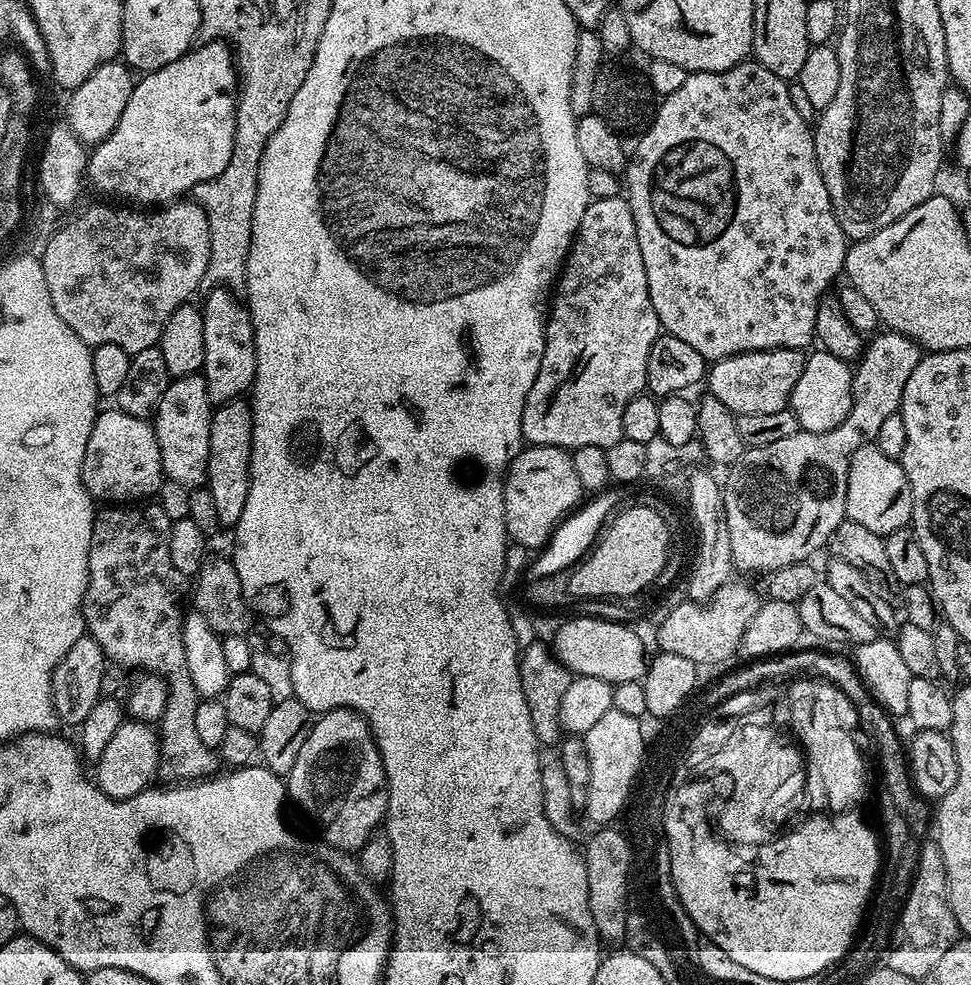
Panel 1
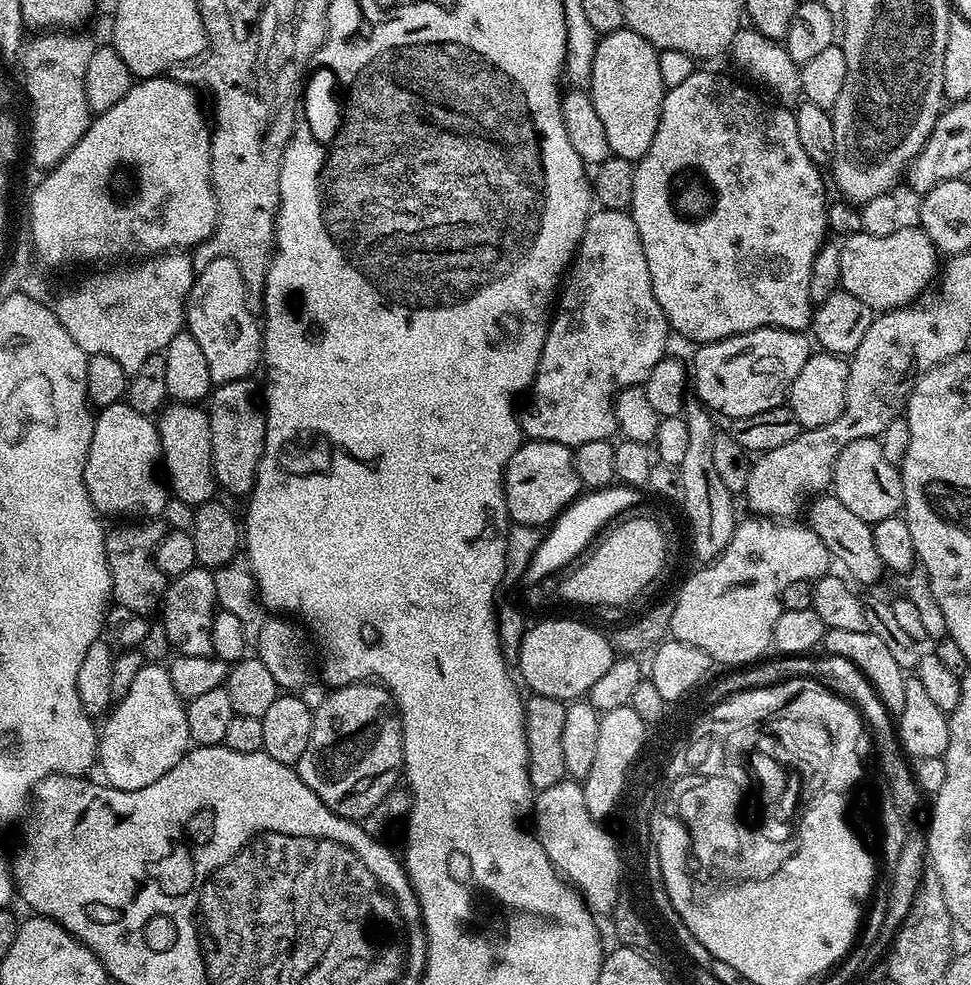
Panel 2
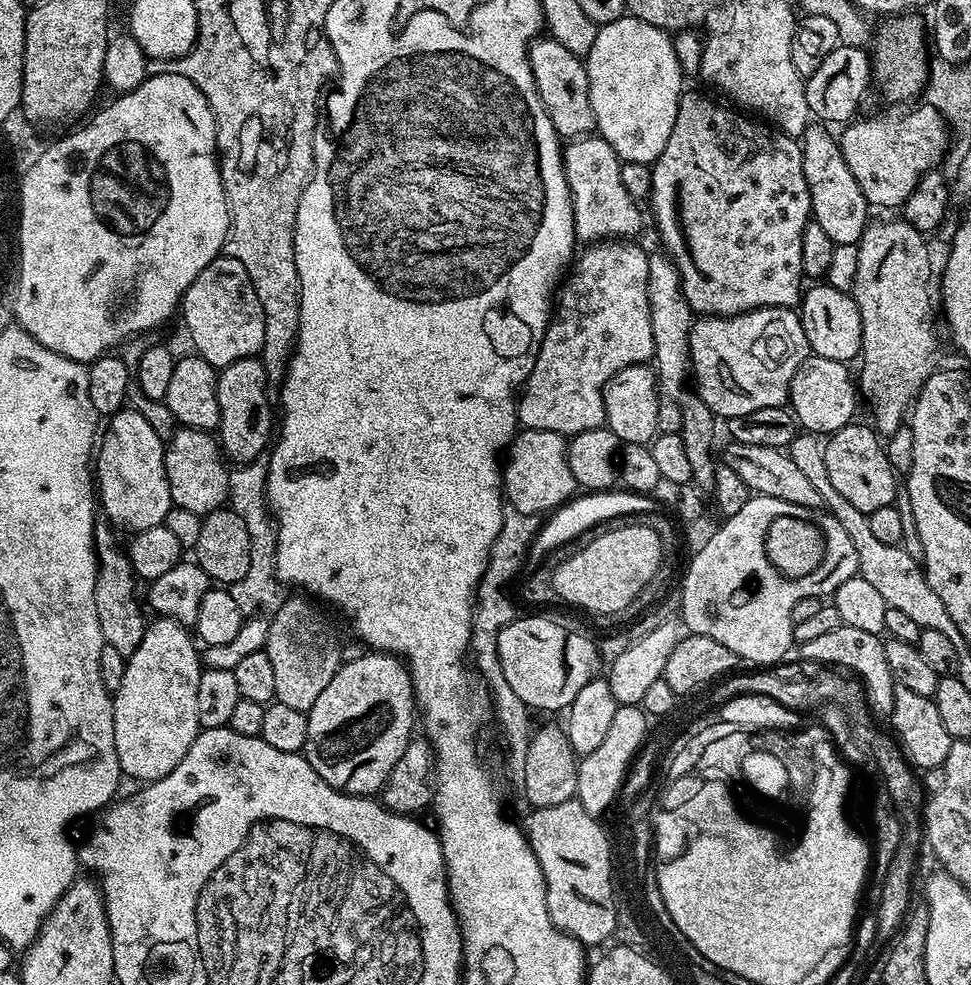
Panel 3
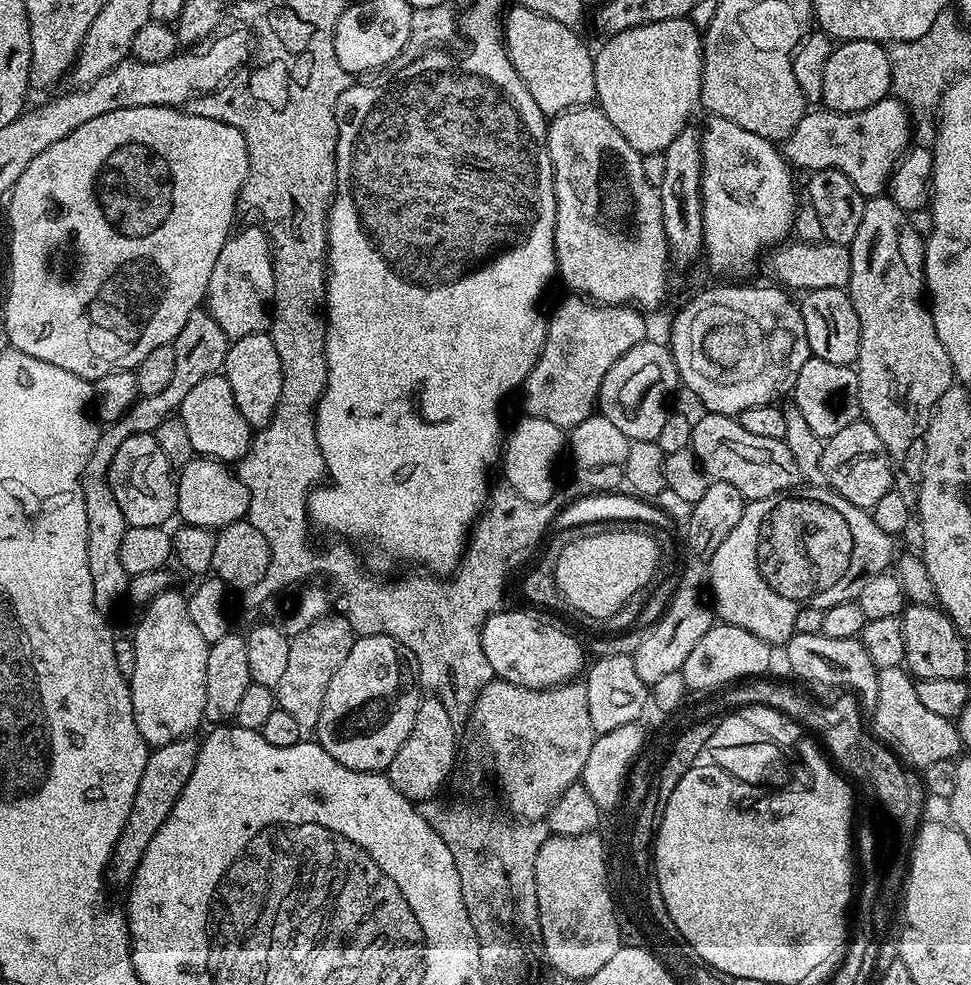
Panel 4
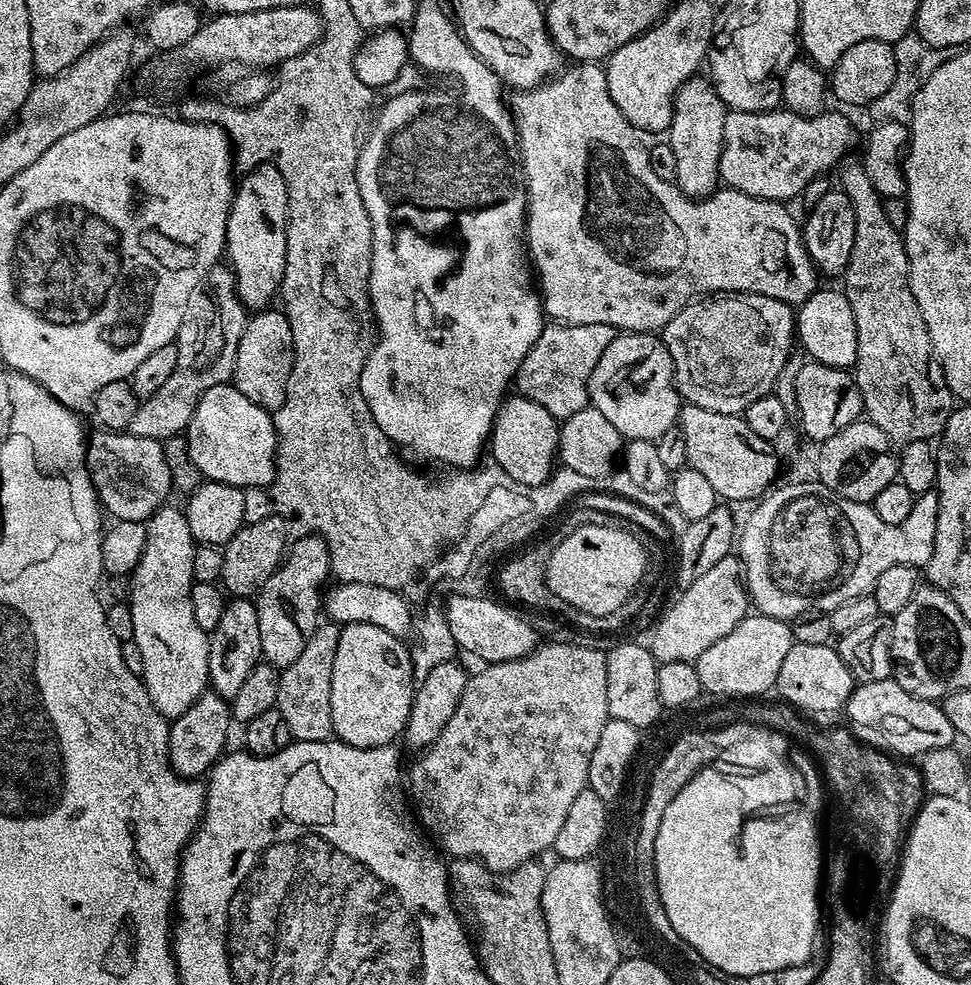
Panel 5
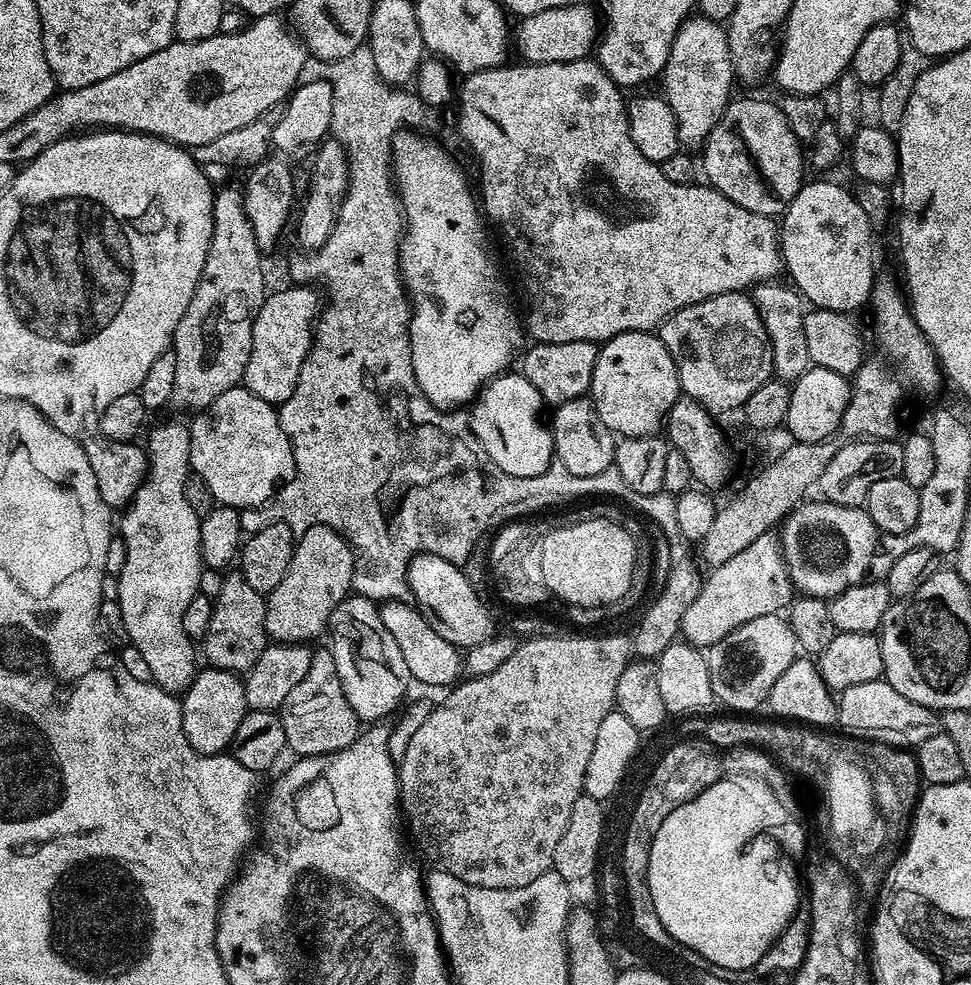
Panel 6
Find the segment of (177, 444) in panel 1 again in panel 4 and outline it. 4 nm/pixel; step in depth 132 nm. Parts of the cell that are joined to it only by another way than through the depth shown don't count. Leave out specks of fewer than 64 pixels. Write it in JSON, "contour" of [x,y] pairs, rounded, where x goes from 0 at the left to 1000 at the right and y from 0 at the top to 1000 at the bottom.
{"contour":[[[199,465],[192,474],[184,476],[180,488],[181,519],[188,531],[226,538],[234,532],[240,532],[243,528],[250,528],[254,525],[257,514],[257,497],[253,497],[253,493],[249,493],[249,489],[241,482],[240,476],[232,468]]]}

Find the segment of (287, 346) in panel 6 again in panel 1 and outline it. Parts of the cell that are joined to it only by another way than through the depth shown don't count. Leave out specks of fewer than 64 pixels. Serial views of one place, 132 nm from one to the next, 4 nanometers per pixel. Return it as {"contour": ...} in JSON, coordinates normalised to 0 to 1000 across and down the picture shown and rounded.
{"contour":[[[254,405],[238,406],[219,417],[216,428],[216,461],[214,462],[214,490],[220,502],[227,536],[242,537],[249,518],[253,515],[253,502],[257,502],[257,461],[260,460],[260,412]]]}

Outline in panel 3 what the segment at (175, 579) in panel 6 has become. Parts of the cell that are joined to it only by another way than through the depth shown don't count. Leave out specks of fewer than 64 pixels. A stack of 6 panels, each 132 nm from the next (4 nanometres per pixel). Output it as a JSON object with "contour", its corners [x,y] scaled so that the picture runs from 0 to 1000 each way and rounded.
{"contour":[[[166,624],[161,628],[163,629],[159,630],[158,634],[156,630],[149,637],[146,644],[146,652],[142,652],[142,660],[138,660],[138,664],[130,667],[132,675],[130,676],[130,684],[126,684],[126,696],[122,696],[122,701],[115,708],[115,720],[117,721],[117,757],[122,761],[124,782],[129,789],[137,788],[138,791],[144,792],[143,794],[156,794],[171,790],[171,786],[175,786],[175,782],[179,782],[179,778],[183,778],[183,774],[187,774],[187,770],[192,770],[192,761],[196,761],[200,749],[208,742],[204,733],[204,688],[208,681],[208,666],[204,661],[203,651],[193,637],[189,637],[173,624]]]}

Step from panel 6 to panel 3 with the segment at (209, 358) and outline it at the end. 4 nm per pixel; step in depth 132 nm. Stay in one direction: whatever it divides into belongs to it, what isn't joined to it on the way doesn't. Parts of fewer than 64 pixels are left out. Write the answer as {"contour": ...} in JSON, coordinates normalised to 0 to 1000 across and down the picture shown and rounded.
{"contour":[[[100,531],[95,537],[95,554],[99,557],[99,590],[97,591],[97,619],[101,619],[101,631],[105,648],[109,654],[117,656],[122,664],[129,668],[142,660],[146,644],[150,637],[148,621],[144,618],[144,609],[140,606],[142,586],[136,580],[136,572],[129,553],[124,552],[120,537],[114,531]]]}

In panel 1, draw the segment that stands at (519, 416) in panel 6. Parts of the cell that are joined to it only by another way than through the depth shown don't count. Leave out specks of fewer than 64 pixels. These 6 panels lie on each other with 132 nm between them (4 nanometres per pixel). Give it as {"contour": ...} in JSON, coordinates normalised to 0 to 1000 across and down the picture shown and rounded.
{"contour":[[[554,451],[551,453],[541,454],[535,461],[532,461],[528,467],[527,472],[523,475],[523,482],[519,484],[519,517],[521,518],[521,538],[523,539],[524,549],[533,551],[539,556],[545,558],[556,558],[560,556],[561,552],[568,544],[568,540],[579,531],[586,521],[590,519],[598,511],[599,496],[595,489],[595,481],[591,478],[591,469],[589,468],[588,462],[582,456],[579,455],[567,455],[561,451]]]}

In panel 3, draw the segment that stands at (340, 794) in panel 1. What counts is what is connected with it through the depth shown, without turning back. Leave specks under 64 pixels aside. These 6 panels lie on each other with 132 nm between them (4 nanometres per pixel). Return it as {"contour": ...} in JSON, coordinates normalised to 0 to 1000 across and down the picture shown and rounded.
{"contour":[[[386,660],[376,661],[376,666],[367,666],[364,670],[355,669],[351,673],[349,680],[344,684],[344,688],[340,688],[340,693],[336,695],[336,701],[332,701],[332,705],[327,705],[327,709],[323,713],[323,717],[317,724],[317,748],[313,754],[312,768],[319,774],[319,778],[323,778],[323,782],[327,782],[327,786],[340,798],[344,798],[350,804],[355,804],[361,808],[382,808],[386,809],[394,800],[398,790],[402,786],[402,782],[406,782],[406,774],[410,774],[410,770],[414,770],[414,765],[418,761],[420,752],[425,750],[424,743],[424,719],[426,723],[426,704],[424,702],[424,683],[420,681],[417,671],[411,666],[405,666],[398,662],[388,662]]]}

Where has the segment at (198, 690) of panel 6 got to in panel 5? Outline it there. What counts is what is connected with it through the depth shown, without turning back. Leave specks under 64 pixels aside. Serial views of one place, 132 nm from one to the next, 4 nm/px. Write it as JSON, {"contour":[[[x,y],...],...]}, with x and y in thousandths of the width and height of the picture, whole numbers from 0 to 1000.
{"contour":[[[211,701],[202,710],[200,717],[192,721],[192,725],[176,732],[173,740],[173,772],[181,787],[186,790],[209,789],[232,766],[236,758],[235,742],[238,739],[241,739],[241,732],[236,712],[231,711],[223,703]]]}

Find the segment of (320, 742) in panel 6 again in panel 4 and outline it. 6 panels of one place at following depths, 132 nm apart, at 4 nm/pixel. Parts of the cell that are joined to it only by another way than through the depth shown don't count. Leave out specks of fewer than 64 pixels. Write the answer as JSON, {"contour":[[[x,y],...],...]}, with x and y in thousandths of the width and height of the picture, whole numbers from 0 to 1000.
{"contour":[[[339,623],[298,649],[299,665],[295,671],[295,681],[282,702],[287,719],[295,721],[295,725],[300,725],[311,741],[324,740],[327,725],[332,725],[336,696],[340,696],[340,688],[344,688],[348,676],[352,676],[356,664],[360,664],[363,653],[368,648],[354,625]]]}

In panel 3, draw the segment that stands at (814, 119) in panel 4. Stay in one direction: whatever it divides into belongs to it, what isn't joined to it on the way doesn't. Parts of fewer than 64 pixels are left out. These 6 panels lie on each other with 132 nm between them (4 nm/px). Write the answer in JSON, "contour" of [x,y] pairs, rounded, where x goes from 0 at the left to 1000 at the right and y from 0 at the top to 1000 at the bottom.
{"contour":[[[946,105],[935,112],[931,106],[919,106],[915,114],[906,114],[903,118],[894,118],[891,122],[878,121],[868,127],[863,141],[865,151],[871,160],[871,169],[875,169],[875,177],[884,181],[884,189],[888,189],[888,197],[899,212],[902,211],[927,211],[940,196],[941,189],[947,184],[953,176],[961,174],[970,163],[974,156],[978,143],[978,130],[974,120],[968,113],[956,105]]]}

